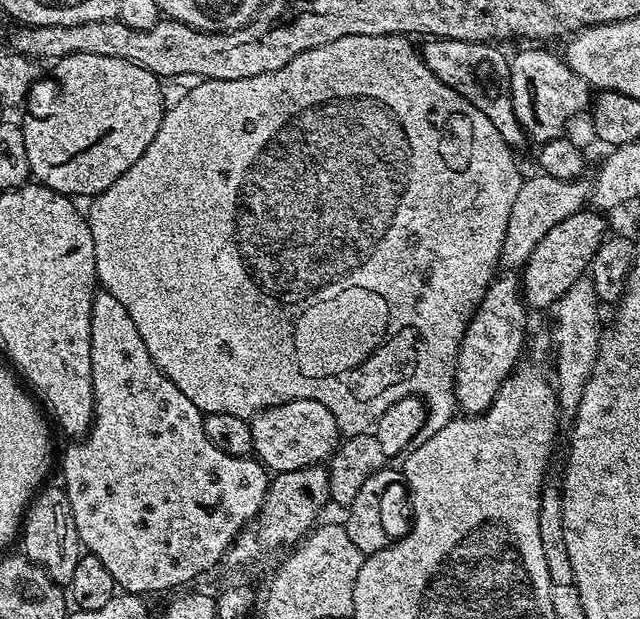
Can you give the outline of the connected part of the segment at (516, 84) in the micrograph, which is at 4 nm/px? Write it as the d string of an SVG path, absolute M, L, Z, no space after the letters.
M528 47L510 57L512 110L525 134L536 143L565 136L570 119L581 116L590 105L590 86L564 60L548 47Z

